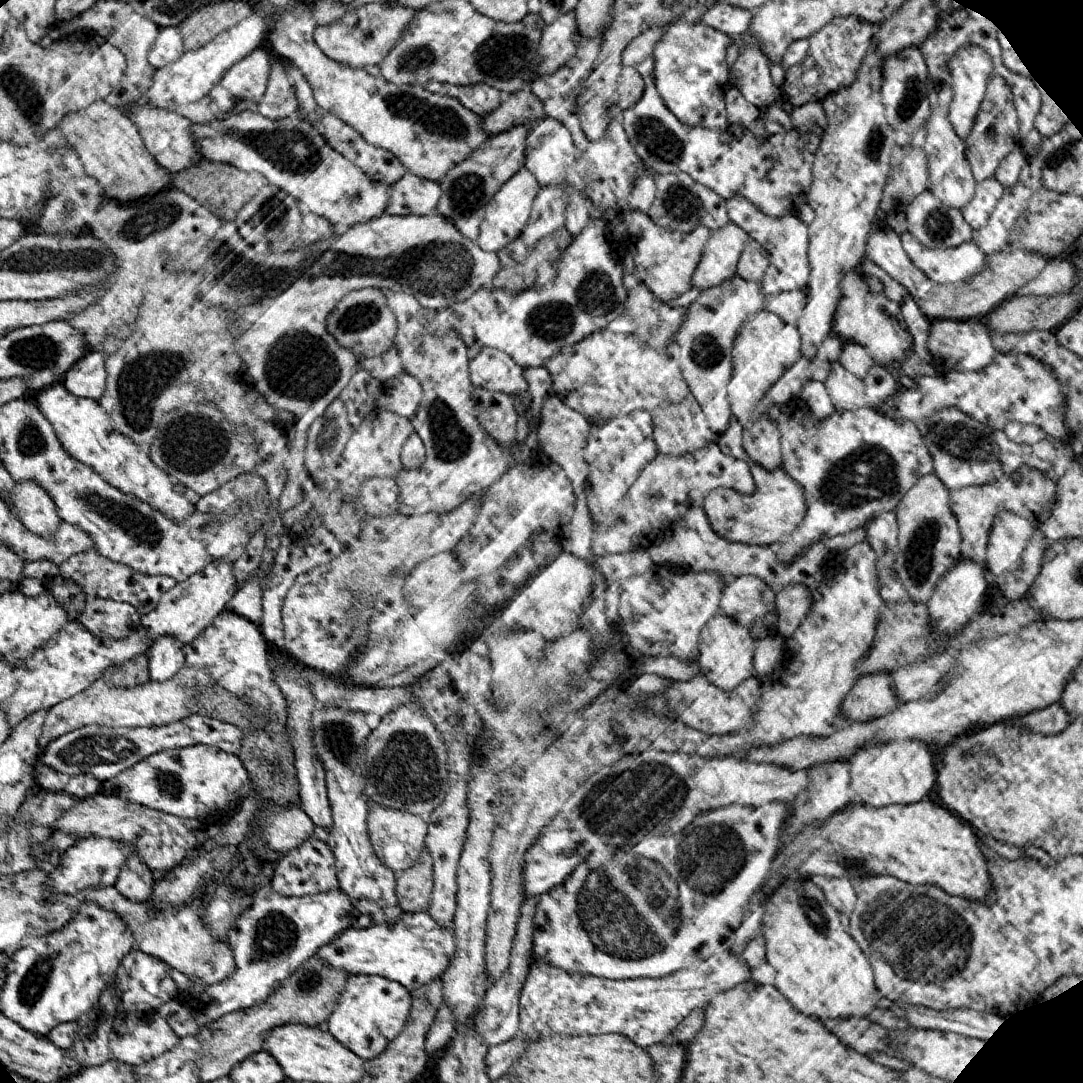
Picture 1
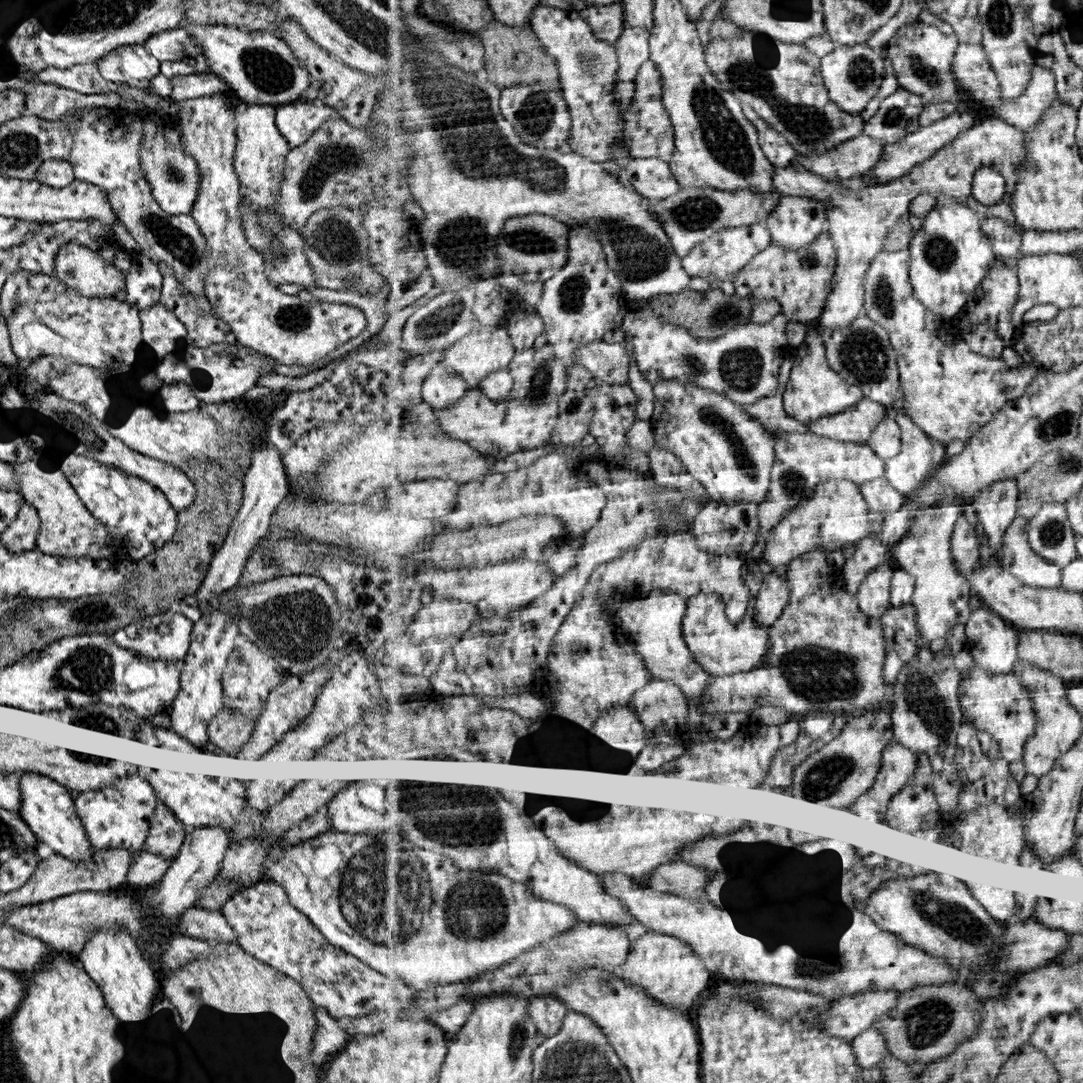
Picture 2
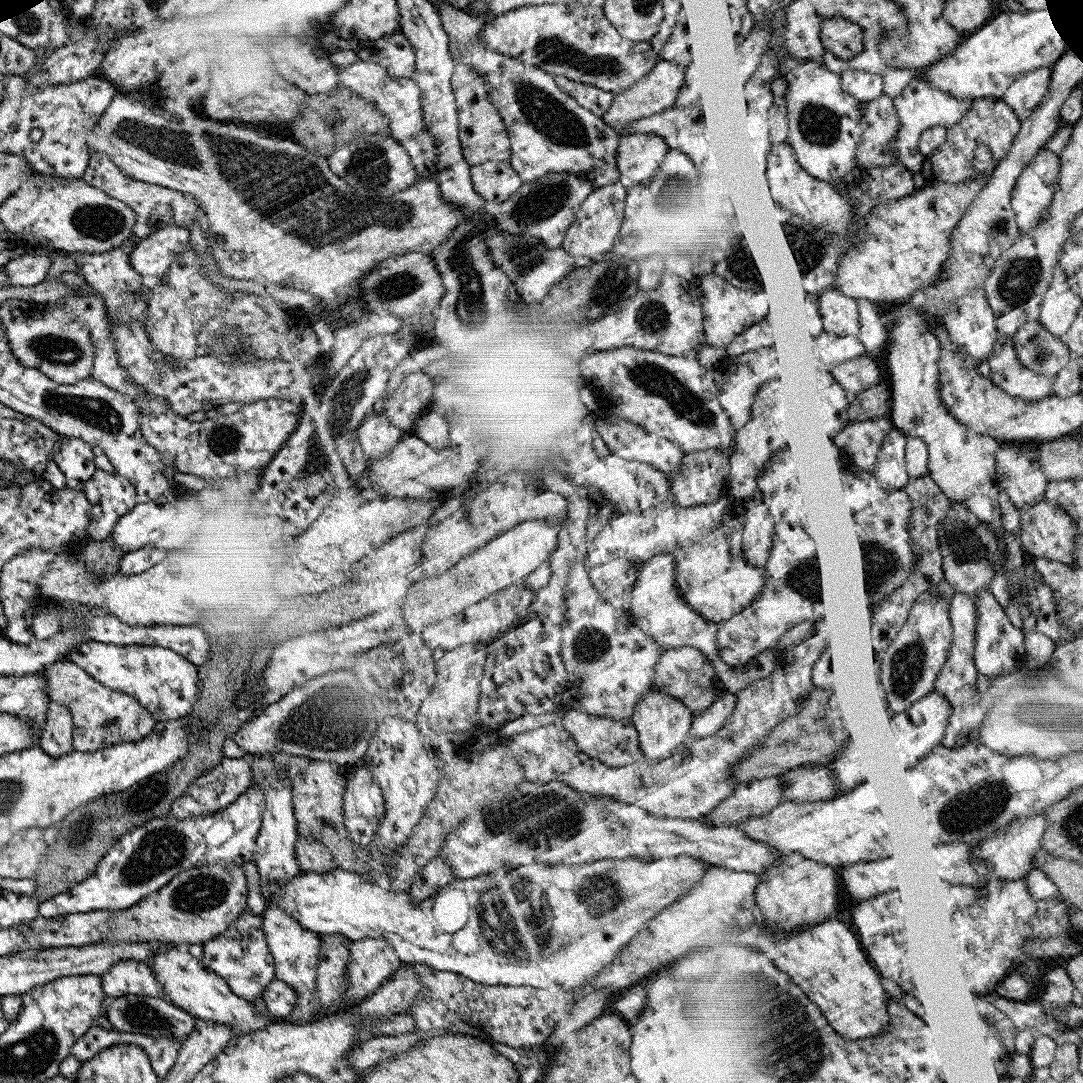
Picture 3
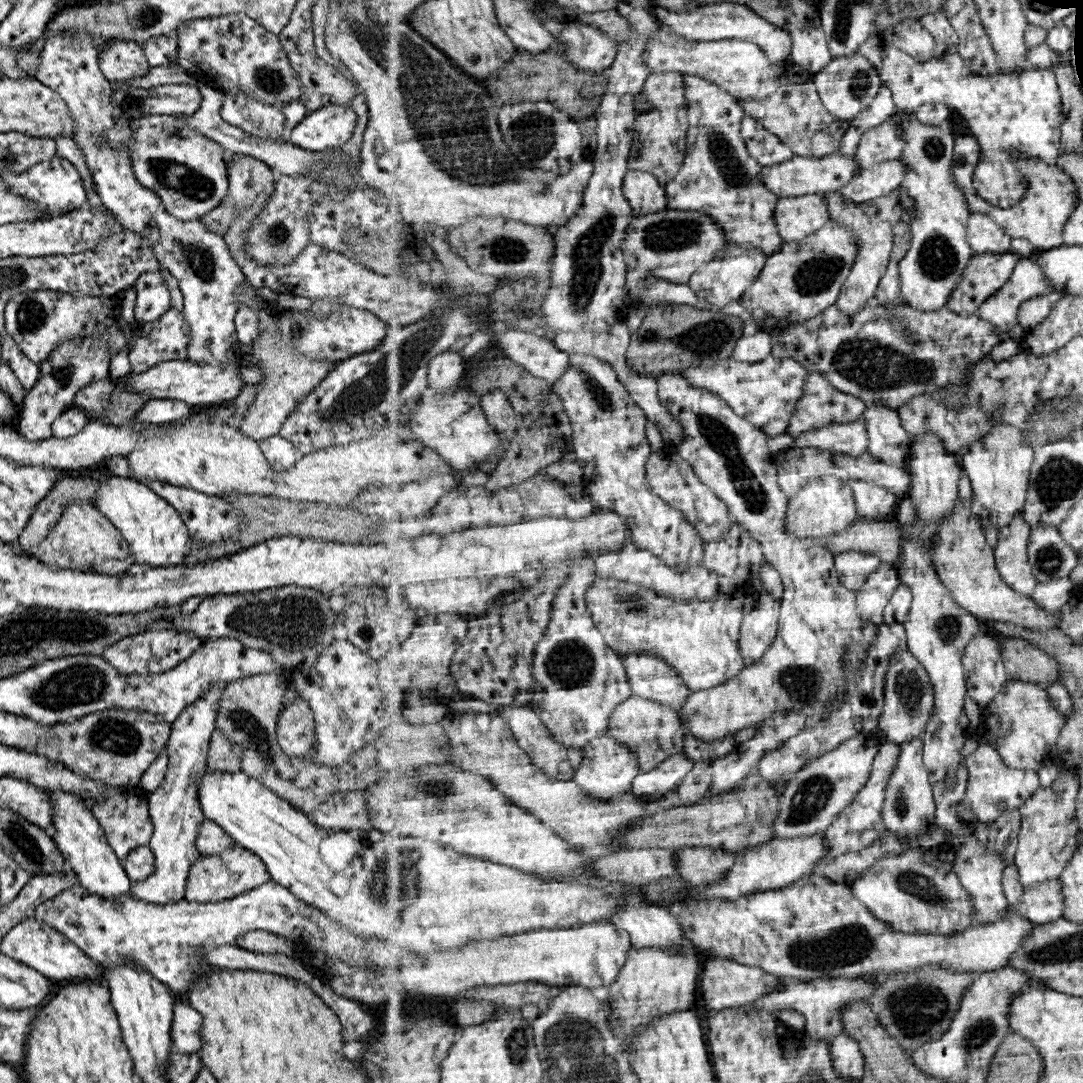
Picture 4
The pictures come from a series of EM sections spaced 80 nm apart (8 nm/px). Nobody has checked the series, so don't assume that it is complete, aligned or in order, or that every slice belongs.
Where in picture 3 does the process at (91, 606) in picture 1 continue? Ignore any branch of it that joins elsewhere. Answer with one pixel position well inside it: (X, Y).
(110, 497)

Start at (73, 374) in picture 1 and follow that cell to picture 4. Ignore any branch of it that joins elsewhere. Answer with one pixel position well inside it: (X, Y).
(329, 127)

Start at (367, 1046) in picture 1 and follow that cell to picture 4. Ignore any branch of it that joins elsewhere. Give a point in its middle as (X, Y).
(123, 814)

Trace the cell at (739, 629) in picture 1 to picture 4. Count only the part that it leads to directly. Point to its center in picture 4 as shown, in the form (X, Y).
(609, 769)

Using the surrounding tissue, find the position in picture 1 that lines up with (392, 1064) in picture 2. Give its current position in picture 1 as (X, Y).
(743, 1030)

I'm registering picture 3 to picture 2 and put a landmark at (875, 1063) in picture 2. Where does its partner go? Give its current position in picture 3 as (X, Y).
(1064, 879)

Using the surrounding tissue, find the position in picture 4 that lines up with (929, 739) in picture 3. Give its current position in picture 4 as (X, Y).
(810, 869)

